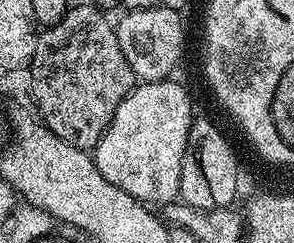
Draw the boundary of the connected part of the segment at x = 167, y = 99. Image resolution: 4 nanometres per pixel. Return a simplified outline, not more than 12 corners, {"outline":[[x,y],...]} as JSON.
{"outline":[[174,80],[138,83],[91,152],[150,206],[181,195],[195,113]]}

